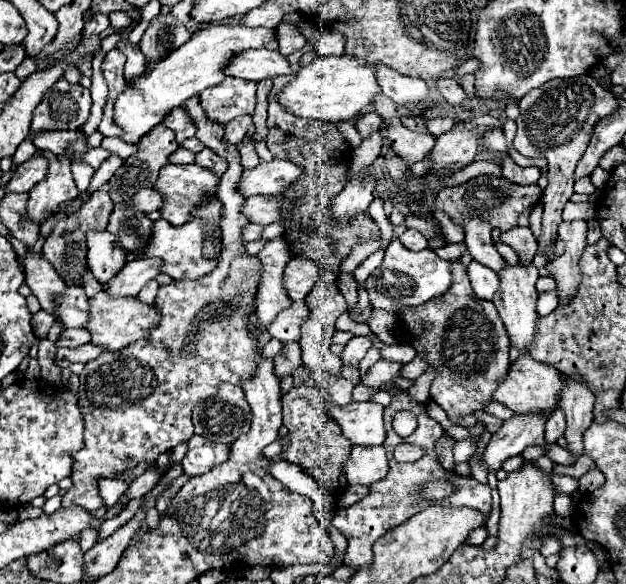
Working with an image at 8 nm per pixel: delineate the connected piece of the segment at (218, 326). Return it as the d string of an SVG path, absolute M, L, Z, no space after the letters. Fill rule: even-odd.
M197 96L191 98L189 102L185 102L183 106L189 110L191 118L193 118L195 124L197 124L197 134L195 134L195 136L197 136L205 146L215 148L215 152L217 152L221 158L225 158L225 160L229 162L229 170L223 174L223 180L221 180L219 190L217 190L217 198L219 198L221 204L223 204L223 216L221 216L223 252L221 252L221 256L219 256L217 268L215 268L211 274L205 274L203 278L197 278L197 280L173 282L173 284L169 284L169 286L161 286L161 288L159 288L157 298L155 298L155 306L157 306L157 310L161 312L161 324L159 324L159 328L151 330L151 336L147 338L147 344L139 344L139 342L137 342L137 344L127 346L127 348L123 348L123 350L119 350L119 352L105 352L105 354L101 354L99 358L95 358L95 360L91 360L91 362L85 364L85 370L81 372L81 380L79 380L79 382L81 382L81 388L79 388L79 398L77 398L77 404L79 404L81 414L83 414L83 420L85 420L85 446L83 446L83 450L79 450L77 454L73 454L73 458L75 458L73 474L71 474L71 478L73 478L73 488L67 490L67 492L63 494L63 506L79 504L79 506L83 506L83 508L87 508L87 510L91 510L91 512L97 510L97 508L101 508L101 506L103 506L103 500L99 500L99 490L97 490L97 482L95 482L99 476L113 478L117 472L123 472L125 468L131 468L131 466L135 466L135 464L139 464L139 462L147 462L147 464L149 464L149 462L153 462L153 460L157 458L157 454L161 454L161 452L165 452L165 450L169 450L169 448L175 448L177 444L189 440L189 438L193 436L191 414L193 414L195 402L203 402L203 398L211 398L211 394L215 394L215 390L219 390L219 386L221 386L223 382L241 384L243 380L255 376L255 366L257 366L259 350L257 350L257 346L255 346L255 338L251 338L251 332L247 330L247 314L253 314L253 312L255 312L255 286L259 286L259 270L263 270L263 266L259 266L257 256L249 256L249 254L245 252L245 244L247 244L247 242L241 238L241 236L243 236L243 228L249 224L247 218L243 218L243 212L241 212L243 202L245 202L247 198L245 198L243 194L239 194L239 188L237 188L239 178L241 178L241 174L243 174L241 156L239 156L239 150L237 150L235 146L225 144L225 140L223 140L223 126L219 126L219 124L207 120L203 108L199 106Z

